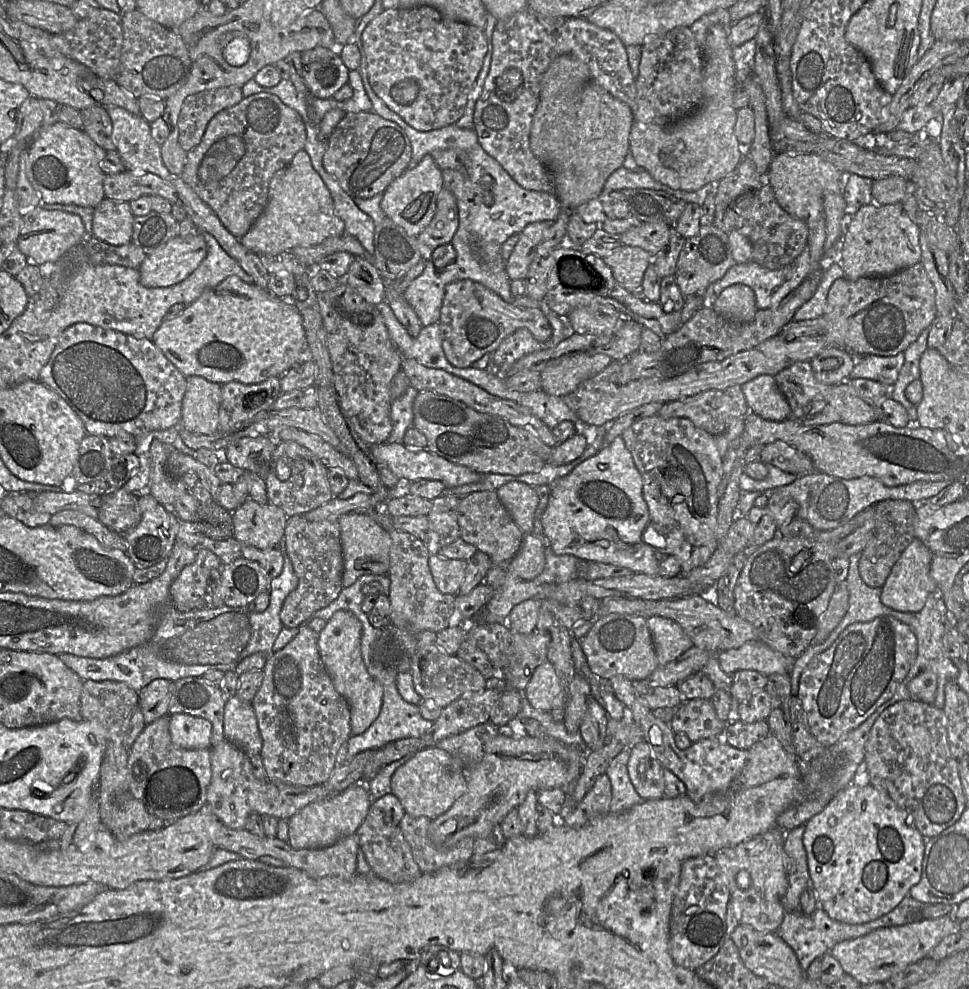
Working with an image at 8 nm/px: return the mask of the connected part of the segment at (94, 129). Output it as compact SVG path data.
M94 105L81 110L82 130L106 151L117 150L113 141L112 121L103 105Z

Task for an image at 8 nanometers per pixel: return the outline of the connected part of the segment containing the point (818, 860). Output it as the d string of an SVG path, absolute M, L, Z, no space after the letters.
M856 782L838 792L805 824L802 835L810 887L827 915L838 922L862 924L895 908L921 878L925 839L909 822L907 814L882 789Z

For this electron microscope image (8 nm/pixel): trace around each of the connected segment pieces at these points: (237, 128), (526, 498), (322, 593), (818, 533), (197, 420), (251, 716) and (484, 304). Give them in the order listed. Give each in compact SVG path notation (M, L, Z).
M260 92L218 112L210 120L201 142L187 152L180 178L212 208L226 229L240 239L263 212L273 175L286 167L298 151L304 149L305 142L305 124L299 113L286 106L276 95Z
M511 481L500 486L496 493L499 500L524 534L532 534L539 498L534 487Z
M302 514L288 517L284 541L298 585L285 598L280 619L284 627L295 628L307 623L316 611L337 599L343 589L343 552L338 520L308 521Z
M887 499L879 501L859 512L844 525L827 531L817 530L808 522L796 516L788 524L778 528L778 535L788 538L808 538L818 542L838 542L861 527L866 521L874 520L874 534L861 552L859 573L864 583L869 587L882 588L903 551L915 539L915 519L916 506L912 502Z
M201 376L186 377L180 426L190 432L211 435L219 430L221 386Z
M237 695L226 700L224 737L242 749L249 759L260 753L262 738L252 703L240 700Z
M466 279L449 283L441 307L439 327L441 343L448 362L456 368L467 368L520 328L528 329L536 340L547 342L552 328L546 313L540 308L519 308L504 301L482 284Z

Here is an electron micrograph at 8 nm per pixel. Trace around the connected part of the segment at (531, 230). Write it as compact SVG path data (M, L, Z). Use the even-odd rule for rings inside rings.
M533 222L519 234L519 240L505 264L505 271L510 281L525 279L537 247L553 222Z

